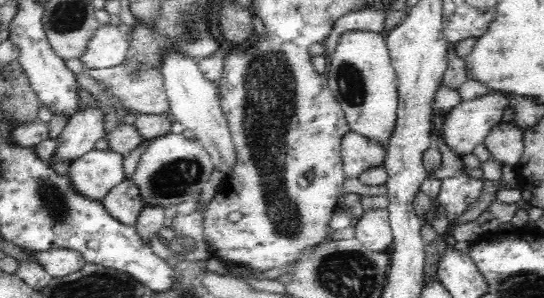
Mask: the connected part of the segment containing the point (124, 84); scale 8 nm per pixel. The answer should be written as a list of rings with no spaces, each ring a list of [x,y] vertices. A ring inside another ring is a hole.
[[[72,58],[68,61],[68,67],[74,75],[79,73],[88,73],[94,82],[104,84],[104,87],[112,87],[112,91],[116,91],[122,112],[133,112],[139,114],[168,114],[170,115],[170,103],[166,90],[164,89],[163,76],[154,69],[140,68],[138,65],[124,65],[116,67],[108,67],[103,69],[86,69],[81,65],[78,58]]]

